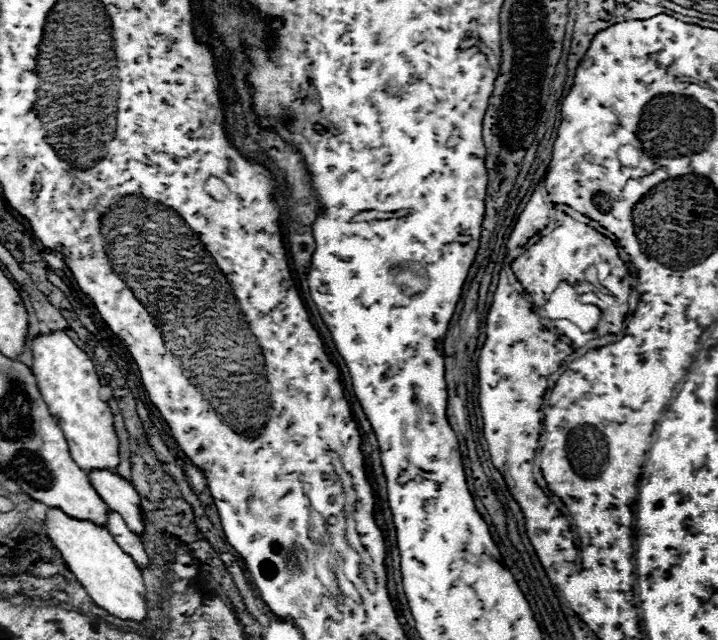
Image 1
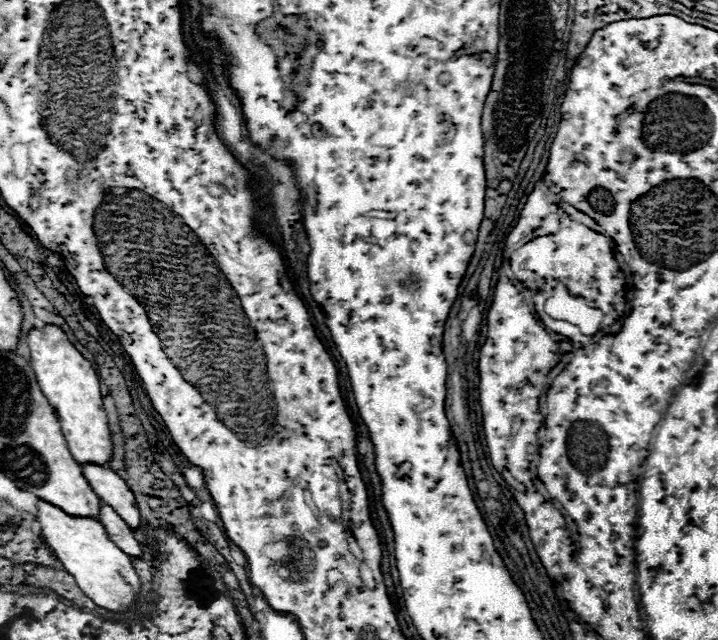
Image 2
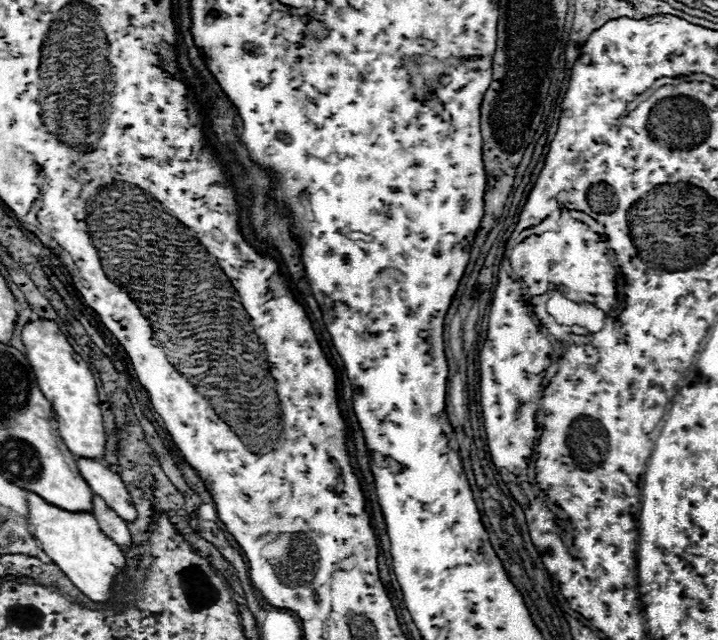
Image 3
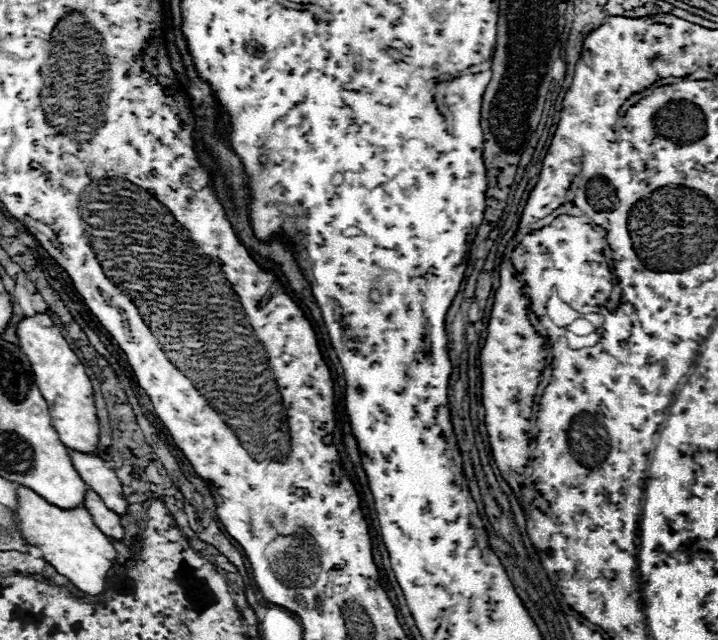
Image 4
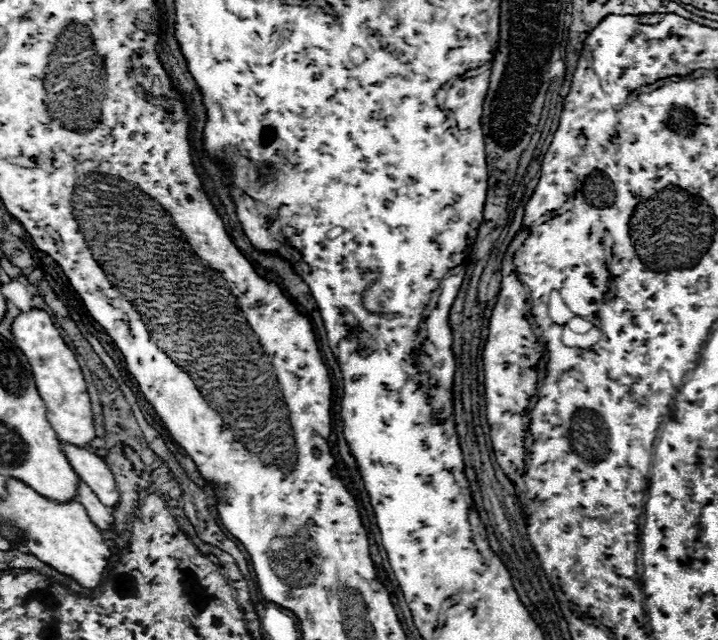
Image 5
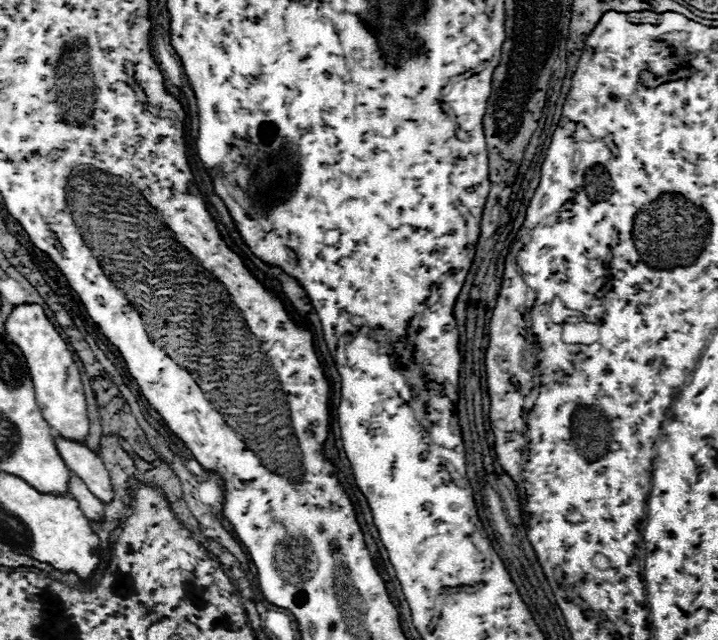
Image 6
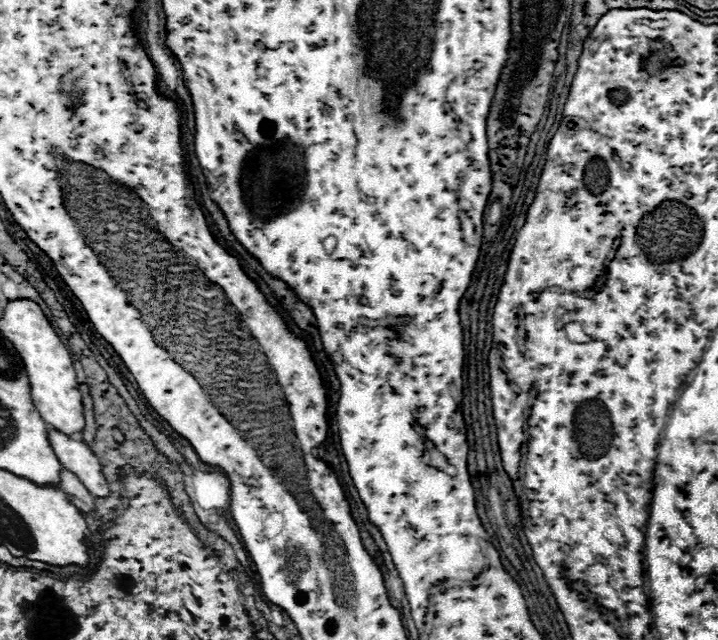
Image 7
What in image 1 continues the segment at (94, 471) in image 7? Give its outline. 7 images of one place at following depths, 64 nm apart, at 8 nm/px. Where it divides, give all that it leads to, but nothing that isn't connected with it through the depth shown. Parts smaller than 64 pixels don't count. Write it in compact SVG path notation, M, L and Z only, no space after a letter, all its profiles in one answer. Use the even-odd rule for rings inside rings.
M110 470L90 472L88 478L98 496L106 502L106 506L112 512L118 512L128 524L128 528L140 536L144 532L144 520L142 520L140 496L134 490L134 486L126 482L122 476L112 474Z

